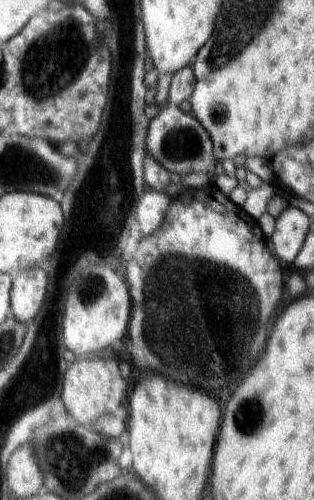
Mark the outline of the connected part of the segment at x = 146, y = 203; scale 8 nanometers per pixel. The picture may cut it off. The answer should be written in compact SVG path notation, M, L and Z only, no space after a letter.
M149 188L138 200L135 216L138 228L143 235L153 234L161 226L166 210L169 208L172 197L165 191L153 191Z

